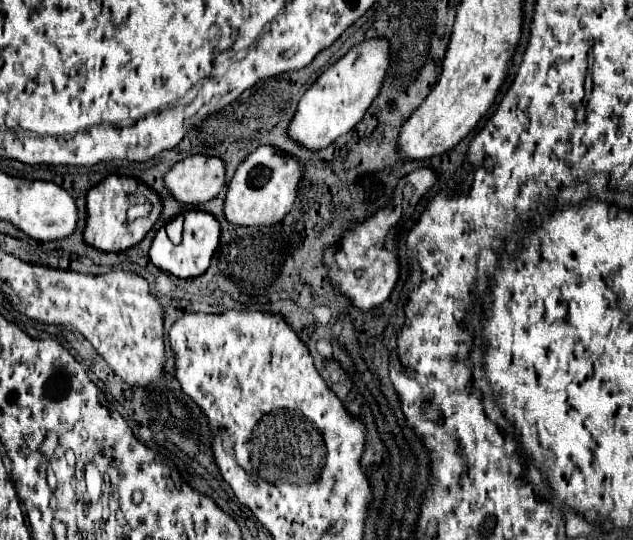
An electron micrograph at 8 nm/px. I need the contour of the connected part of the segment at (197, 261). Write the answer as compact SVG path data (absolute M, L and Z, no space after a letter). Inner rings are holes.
M185 211L183 217L185 217L183 239L179 243L173 243L167 237L165 229L161 227L155 233L147 255L149 255L149 261L155 267L159 267L159 269L163 269L163 271L167 271L167 273L171 273L175 277L189 279L189 277L197 277L199 273L203 273L207 269L207 265L211 263L211 257L213 257L213 253L215 253L215 249L219 245L219 223L215 221L213 215L209 215L205 211Z

